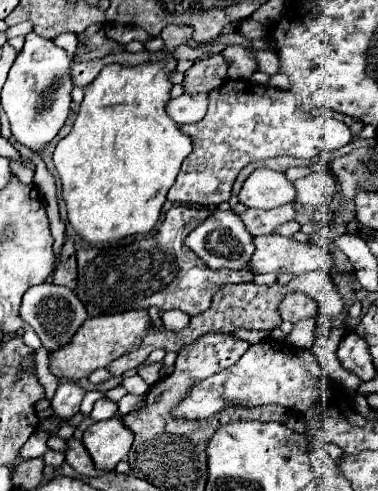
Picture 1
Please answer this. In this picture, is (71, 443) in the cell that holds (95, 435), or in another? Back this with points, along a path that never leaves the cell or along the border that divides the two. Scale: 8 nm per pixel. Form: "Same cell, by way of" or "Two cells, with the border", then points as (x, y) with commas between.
Two cells, with the border (81, 440), (94, 466), (104, 472)

